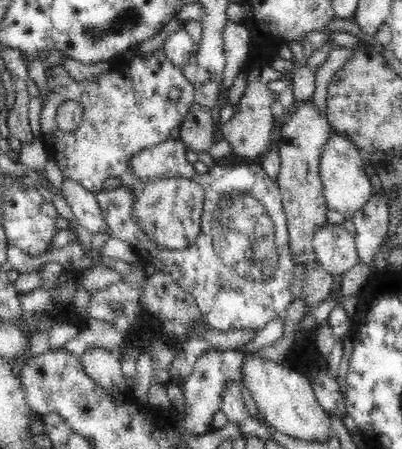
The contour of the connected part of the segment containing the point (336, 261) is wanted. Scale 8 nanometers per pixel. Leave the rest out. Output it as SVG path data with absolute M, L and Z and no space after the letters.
M326 223L316 232L317 261L333 276L344 276L358 261L358 249L352 233L343 225Z

